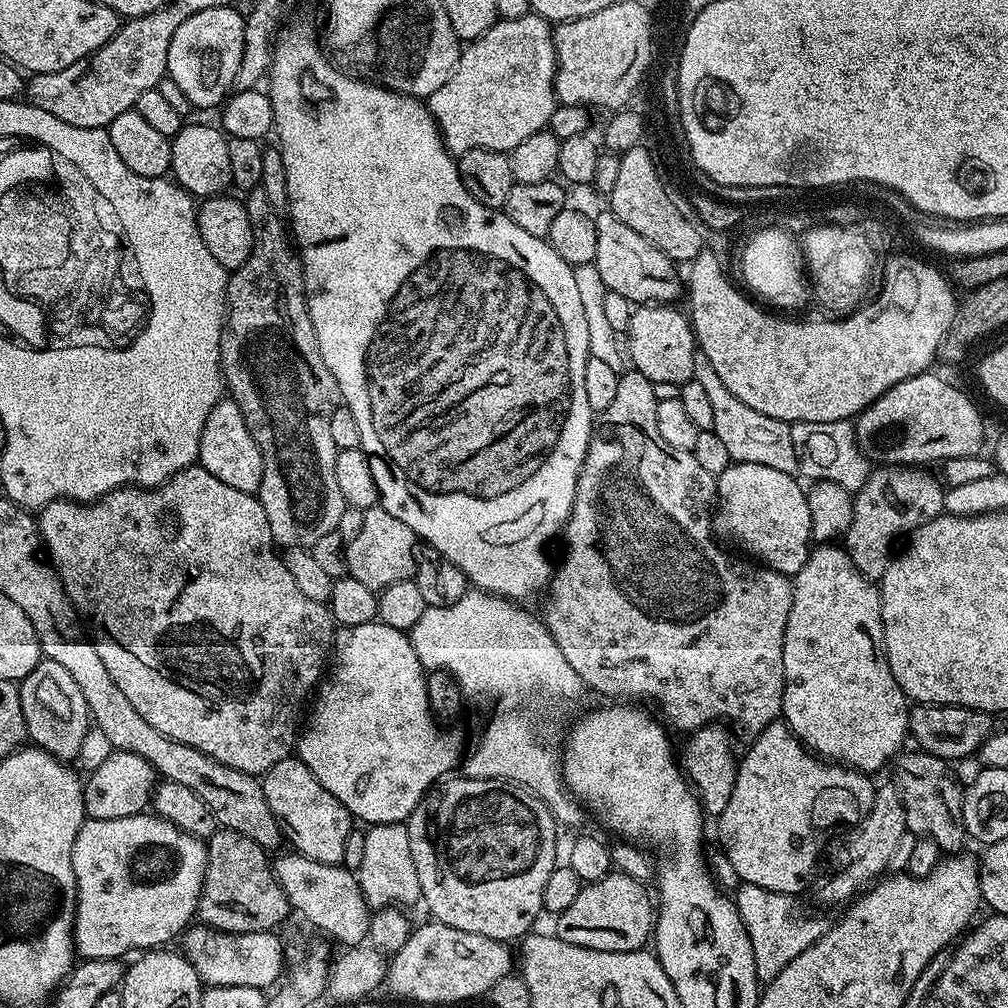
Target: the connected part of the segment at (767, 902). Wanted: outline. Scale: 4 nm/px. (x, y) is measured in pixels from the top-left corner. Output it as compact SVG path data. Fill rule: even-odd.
M741 883L736 890L736 909L742 918L742 926L746 926L746 934L750 934L756 976L762 982L774 979L783 968L790 966L790 962L794 962L794 958L798 958L798 954L802 954L802 950L818 942L818 938L822 938L829 930L830 920L824 916L800 916L799 910L792 905L792 896L745 883Z

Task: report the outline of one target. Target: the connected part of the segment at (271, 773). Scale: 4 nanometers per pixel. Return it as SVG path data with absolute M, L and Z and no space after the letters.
M289 758L265 772L262 783L266 802L286 833L287 843L289 840L295 851L314 862L343 865L346 838L354 831L354 817L314 778L312 771L298 758Z

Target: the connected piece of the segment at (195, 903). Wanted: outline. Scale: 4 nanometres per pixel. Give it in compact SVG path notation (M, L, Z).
M157 814L109 820L85 819L72 851L76 875L74 935L77 953L86 960L120 960L127 952L156 950L176 935L177 939L193 923L200 907L207 857L208 850L201 837L178 830L178 826Z

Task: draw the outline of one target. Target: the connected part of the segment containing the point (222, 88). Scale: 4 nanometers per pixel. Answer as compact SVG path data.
M235 7L198 10L198 14L190 14L190 18L186 18L186 22L182 22L178 30L174 30L174 36L170 41L167 76L174 78L174 82L178 82L182 94L186 94L188 103L193 109L212 107L215 109L223 105L233 87L238 66L242 61L245 19L241 13L238 14L236 11Z

